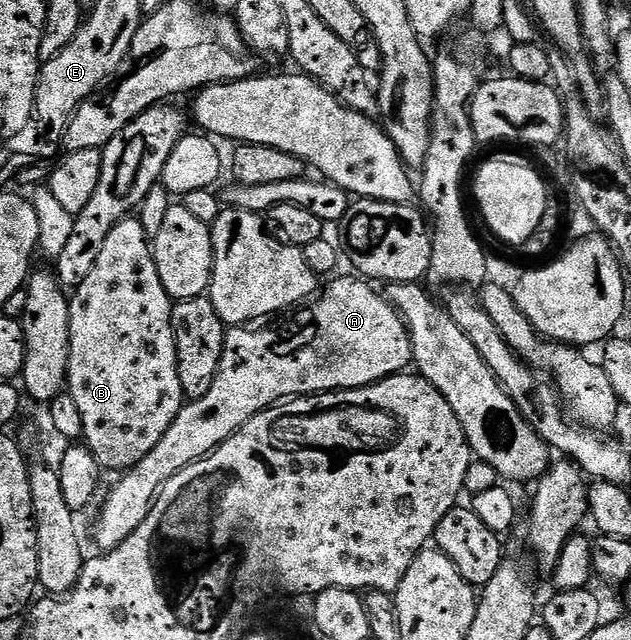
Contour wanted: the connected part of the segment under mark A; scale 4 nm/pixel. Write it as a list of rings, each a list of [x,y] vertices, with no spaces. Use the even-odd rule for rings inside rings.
[[[332,278],[328,287],[326,284],[317,297],[300,306],[290,316],[292,319],[280,327],[251,331],[255,329],[247,325],[235,325],[224,334],[219,372],[215,374],[213,385],[209,385],[209,393],[205,393],[205,397],[200,399],[184,402],[173,425],[165,429],[165,437],[161,437],[161,441],[157,441],[157,445],[153,445],[153,449],[149,449],[149,453],[145,453],[145,457],[137,461],[137,465],[122,472],[116,478],[119,480],[112,485],[111,492],[108,493],[107,500],[95,519],[95,543],[100,552],[112,551],[114,547],[125,542],[142,523],[152,518],[150,515],[153,515],[155,497],[163,483],[169,481],[169,477],[173,477],[191,463],[196,463],[198,459],[205,458],[213,448],[221,445],[233,433],[237,433],[237,429],[241,429],[241,425],[245,425],[245,421],[249,421],[257,413],[296,397],[321,395],[324,391],[348,391],[354,387],[368,387],[370,383],[380,383],[391,375],[406,372],[412,366],[411,338],[407,325],[403,316],[388,301],[386,294],[379,292],[378,295],[371,288],[374,286],[362,278],[339,278]]]

